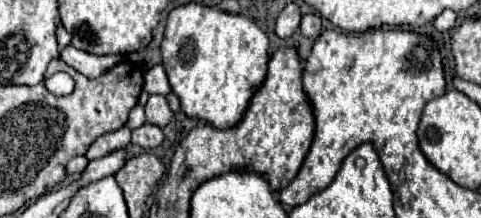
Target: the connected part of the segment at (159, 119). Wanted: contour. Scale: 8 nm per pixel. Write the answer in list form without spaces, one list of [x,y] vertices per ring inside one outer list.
[[[153,94],[153,96],[149,96],[149,100],[147,100],[147,104],[145,104],[145,118],[147,118],[147,122],[153,124],[153,126],[165,128],[165,126],[171,122],[173,112],[169,110],[169,106],[167,106],[167,102],[165,102],[163,96]]]

